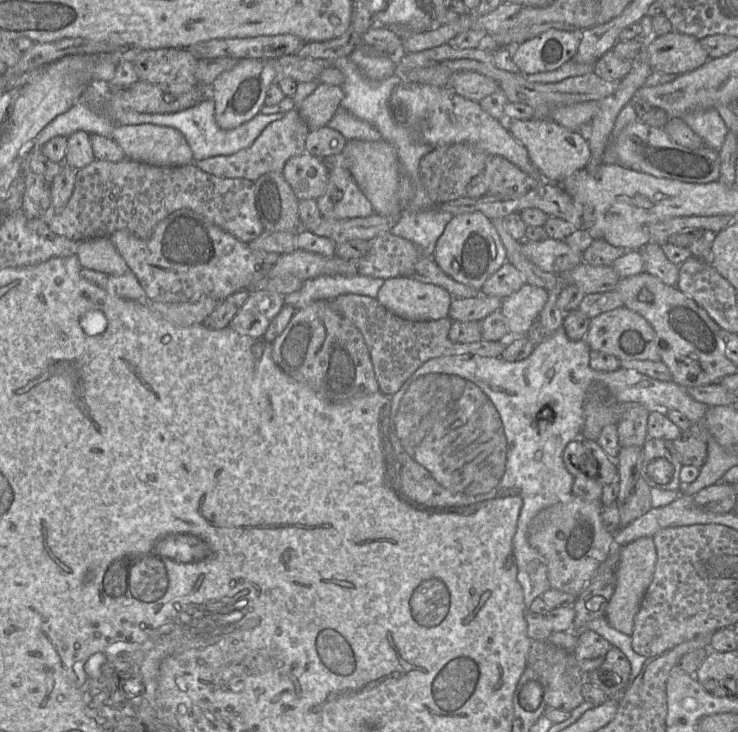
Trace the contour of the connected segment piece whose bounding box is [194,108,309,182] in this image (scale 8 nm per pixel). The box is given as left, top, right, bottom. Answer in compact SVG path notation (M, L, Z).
M295 108L284 114L280 120L271 122L256 138L254 143L232 155L209 157L194 162L194 165L206 173L227 178L245 178L256 181L268 172L282 171L285 163L293 156L305 152L305 141L309 128Z

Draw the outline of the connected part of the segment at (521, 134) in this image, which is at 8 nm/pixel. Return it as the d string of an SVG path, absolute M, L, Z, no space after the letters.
M506 120L504 126L527 149L544 181L561 183L564 178L585 168L591 158L589 144L583 135L550 120Z

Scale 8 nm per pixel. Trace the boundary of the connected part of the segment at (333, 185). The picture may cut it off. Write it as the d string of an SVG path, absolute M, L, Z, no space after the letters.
M342 166L330 170L326 189L316 201L323 218L350 219L375 213L351 172Z

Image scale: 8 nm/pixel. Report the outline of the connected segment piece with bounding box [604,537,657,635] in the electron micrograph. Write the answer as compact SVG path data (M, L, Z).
M642 537L623 545L620 547L619 552L616 587L604 616L613 628L624 634L631 635L634 629L634 618L653 580L657 551L652 537Z

